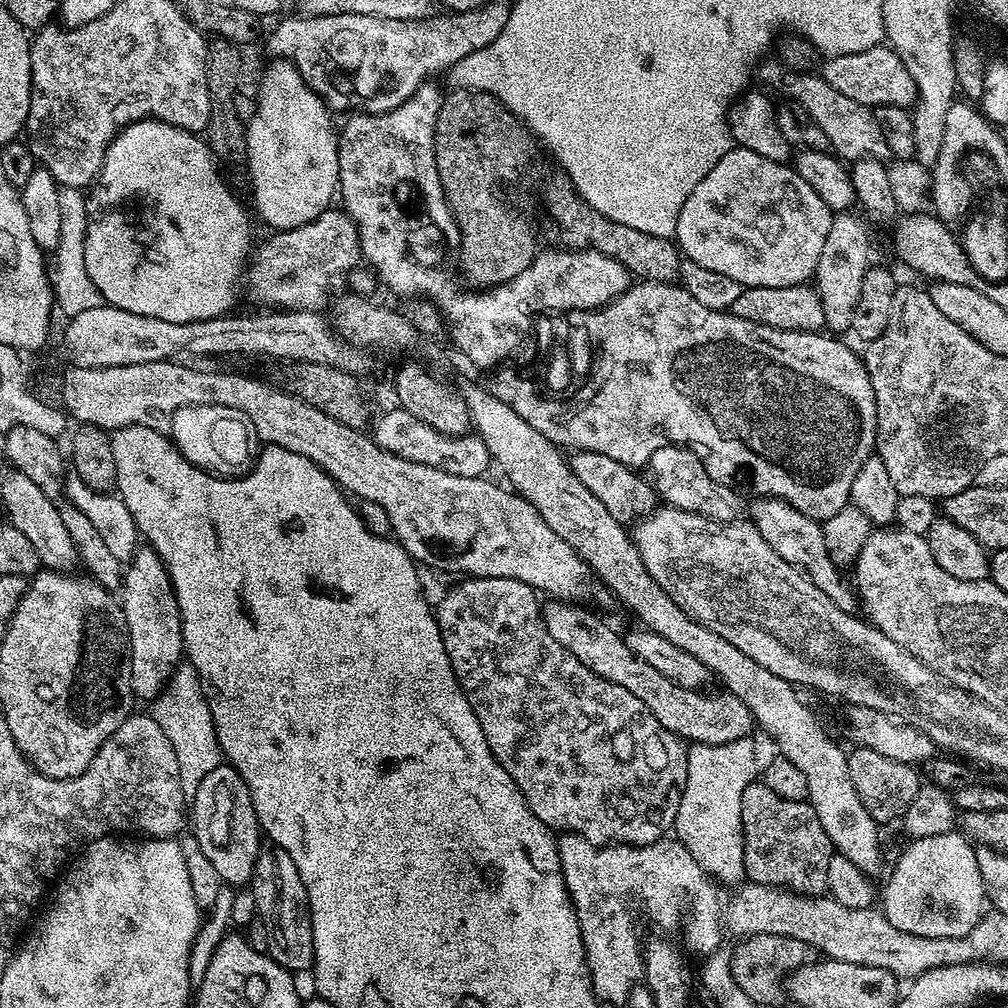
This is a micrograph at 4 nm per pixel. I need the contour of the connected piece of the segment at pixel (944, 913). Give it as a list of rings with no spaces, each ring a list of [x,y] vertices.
[[[960,830],[934,834],[921,840],[913,839],[904,852],[904,868],[896,868],[888,876],[888,885],[882,888],[882,911],[890,926],[926,938],[958,938],[970,934],[974,926],[986,915],[986,897],[982,874],[973,841]]]

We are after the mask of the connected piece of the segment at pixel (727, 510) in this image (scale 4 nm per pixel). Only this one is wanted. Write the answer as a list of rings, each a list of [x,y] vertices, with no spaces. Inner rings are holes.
[[[667,444],[665,448],[660,448],[648,460],[646,476],[665,505],[705,516],[719,524],[730,524],[741,519],[740,496],[735,492],[737,489],[732,484],[723,484],[710,478],[704,459],[691,448],[684,448],[681,444]]]

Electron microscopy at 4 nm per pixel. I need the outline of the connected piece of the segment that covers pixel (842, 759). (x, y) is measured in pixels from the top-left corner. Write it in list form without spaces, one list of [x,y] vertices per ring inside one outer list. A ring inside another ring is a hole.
[[[472,384],[468,389],[463,389],[462,395],[472,419],[475,435],[479,436],[485,443],[495,467],[498,466],[504,471],[505,478],[503,477],[503,479],[519,495],[535,506],[540,517],[546,522],[546,526],[550,526],[550,530],[554,530],[554,534],[558,534],[558,538],[562,538],[566,542],[570,542],[570,546],[574,546],[574,550],[587,561],[588,567],[592,569],[596,579],[615,597],[617,595],[624,602],[625,606],[641,620],[639,623],[645,629],[666,638],[667,641],[678,646],[681,651],[692,654],[694,658],[708,667],[715,677],[720,676],[724,682],[723,687],[734,693],[752,711],[753,721],[758,725],[758,728],[761,728],[776,743],[776,748],[780,751],[777,753],[783,759],[794,762],[794,766],[798,766],[798,770],[802,770],[802,774],[806,774],[807,801],[818,814],[818,820],[822,822],[822,828],[826,830],[833,849],[839,855],[850,858],[850,862],[854,862],[854,866],[858,866],[869,878],[875,877],[875,872],[880,868],[881,825],[867,812],[866,806],[863,805],[854,788],[854,781],[850,776],[850,766],[848,765],[849,753],[840,749],[824,733],[819,718],[804,705],[803,698],[799,696],[801,693],[798,691],[797,685],[786,682],[786,678],[778,678],[778,674],[770,674],[770,670],[766,670],[766,666],[758,666],[758,662],[754,662],[754,658],[746,658],[746,654],[742,654],[742,650],[738,650],[738,646],[730,646],[730,642],[726,642],[726,638],[714,634],[714,630],[702,626],[694,618],[687,616],[673,602],[670,594],[666,594],[666,590],[662,590],[662,586],[658,586],[654,582],[654,578],[650,578],[650,570],[646,570],[640,552],[636,548],[636,543],[632,541],[629,529],[621,521],[615,520],[610,514],[610,510],[606,510],[606,506],[602,506],[602,502],[598,502],[598,498],[594,498],[594,494],[590,494],[590,490],[586,490],[583,482],[573,474],[571,463],[566,459],[565,453],[555,444],[550,443],[545,436],[538,434],[538,430],[534,430],[534,426],[530,426],[530,422],[526,422],[513,408],[506,406],[506,402],[494,398],[487,387],[479,388],[478,385]]]

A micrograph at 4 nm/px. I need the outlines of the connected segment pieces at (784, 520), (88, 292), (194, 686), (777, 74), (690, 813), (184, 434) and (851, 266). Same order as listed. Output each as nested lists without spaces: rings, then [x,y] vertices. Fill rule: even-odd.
[[[759,497],[753,501],[749,519],[762,534],[762,538],[770,543],[774,552],[784,561],[790,562],[795,568],[804,572],[814,582],[814,586],[826,594],[840,610],[855,613],[860,606],[857,593],[851,583],[844,580],[841,567],[833,562],[826,546],[823,525],[794,509],[792,504],[788,504],[785,500],[776,497]]]
[[[64,187],[59,190],[60,236],[53,251],[54,268],[52,272],[53,297],[57,309],[67,319],[101,304],[100,292],[94,286],[85,262],[85,234],[88,221],[88,206],[85,193],[78,188]]]
[[[183,663],[174,670],[168,685],[151,703],[150,715],[162,727],[162,732],[174,747],[183,796],[186,800],[191,800],[200,782],[222,762],[213,715],[210,714],[197,672],[191,664]]]
[[[768,58],[759,65],[758,80],[764,84],[777,84],[788,95],[785,97],[789,101],[802,105],[806,114],[810,114],[810,118],[822,130],[822,134],[826,134],[837,157],[848,162],[865,158],[884,162],[892,156],[890,146],[886,146],[882,126],[878,126],[876,121],[875,111],[853,98],[846,98],[841,91],[834,90],[820,74],[797,74],[787,71],[779,59]]]
[[[745,738],[729,744],[692,744],[688,748],[686,790],[682,790],[682,802],[674,825],[675,839],[690,850],[713,880],[724,886],[739,886],[746,880],[742,794],[758,776],[756,748],[750,741]]]
[[[182,406],[182,410],[174,410],[171,428],[170,439],[184,455],[185,461],[221,478],[247,476],[256,467],[262,453],[262,442],[254,430],[254,422],[250,422],[249,416],[242,414],[242,410],[234,410],[231,406]]]
[[[841,211],[833,215],[830,234],[822,245],[822,258],[814,275],[816,293],[822,298],[822,314],[826,314],[826,325],[833,333],[844,334],[852,327],[854,306],[858,306],[858,294],[862,294],[862,280],[870,267],[868,261],[868,228],[852,216],[851,211]],[[833,328],[833,329],[832,329]]]

